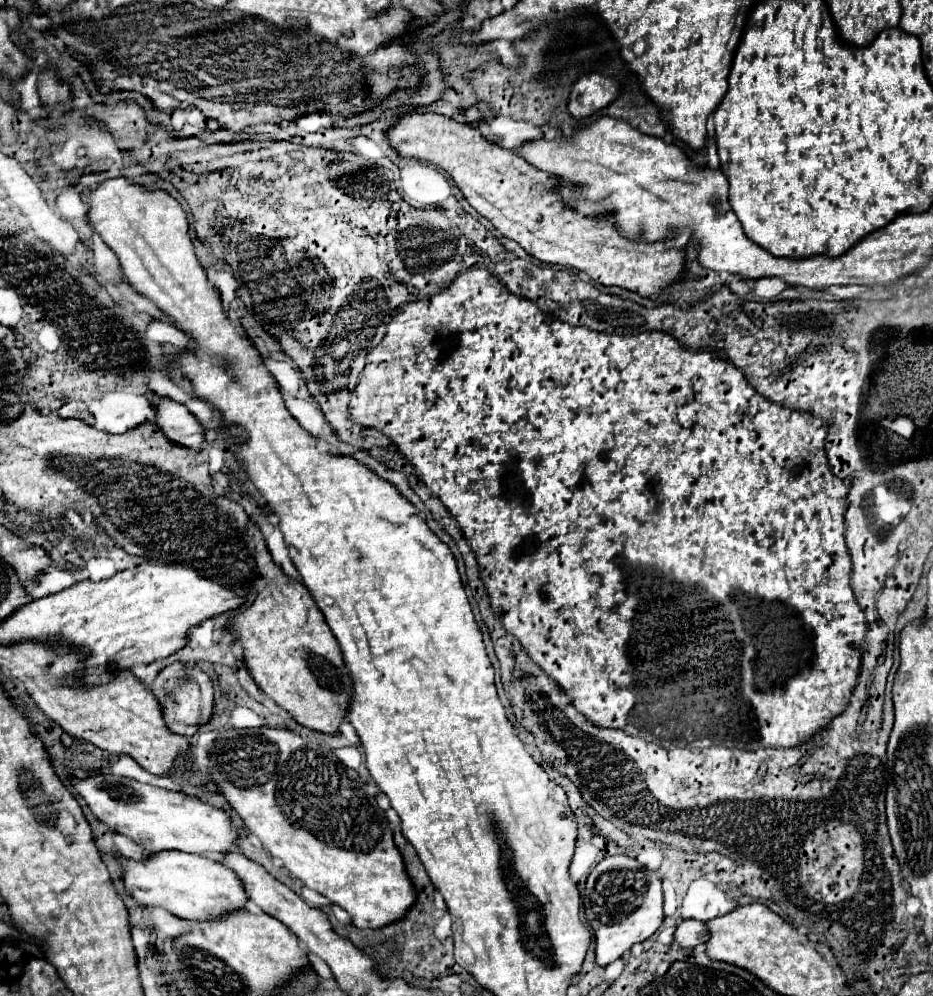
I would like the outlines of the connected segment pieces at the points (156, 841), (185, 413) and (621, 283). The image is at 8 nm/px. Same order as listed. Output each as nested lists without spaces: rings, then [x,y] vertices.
[[[99,773],[81,779],[69,777],[73,789],[87,801],[91,813],[115,829],[117,833],[133,839],[139,847],[147,851],[177,849],[185,853],[225,853],[235,849],[237,831],[231,827],[229,815],[223,809],[217,809],[209,803],[199,801],[197,797],[167,791],[153,785],[143,785],[133,779],[117,777],[111,773]]]
[[[155,395],[153,407],[157,409],[157,425],[177,445],[199,449],[205,429],[189,413],[189,409],[169,397]]]
[[[411,111],[399,115],[385,135],[399,157],[415,157],[447,171],[479,215],[543,263],[559,263],[585,271],[597,283],[631,289],[641,297],[659,293],[673,283],[683,269],[683,249],[667,249],[663,241],[635,243],[621,237],[607,219],[593,223],[569,211],[551,191],[555,187],[553,177],[531,167],[517,153],[489,143],[471,125],[457,123],[437,113]]]

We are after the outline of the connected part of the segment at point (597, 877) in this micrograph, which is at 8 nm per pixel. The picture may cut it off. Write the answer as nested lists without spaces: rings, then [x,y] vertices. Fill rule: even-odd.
[[[627,855],[607,857],[587,877],[583,907],[595,933],[595,963],[605,967],[621,959],[631,945],[649,939],[663,923],[661,881],[653,871],[639,867],[639,863]]]

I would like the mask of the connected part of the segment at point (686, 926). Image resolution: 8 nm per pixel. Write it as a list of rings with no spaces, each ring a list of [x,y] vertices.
[[[683,919],[681,923],[675,925],[675,947],[683,947],[683,949],[693,949],[699,943],[705,943],[709,939],[709,933],[705,929],[703,921],[697,919]]]

